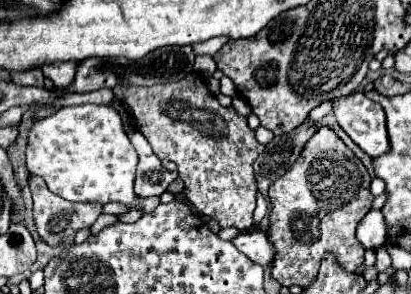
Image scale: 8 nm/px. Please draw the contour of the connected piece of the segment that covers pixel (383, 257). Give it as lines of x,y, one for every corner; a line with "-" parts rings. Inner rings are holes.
380,246
380,248
376,248
376,262
374,262
374,268
378,270
378,272
386,272
388,268
390,268
390,254
388,254
388,250
384,248
384,246

